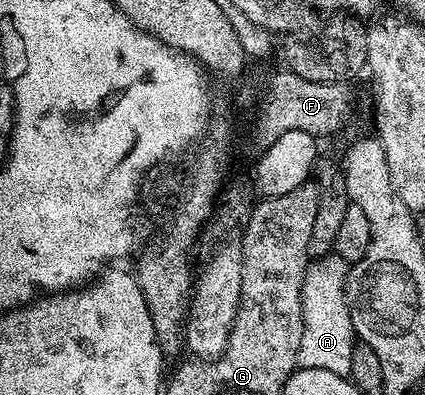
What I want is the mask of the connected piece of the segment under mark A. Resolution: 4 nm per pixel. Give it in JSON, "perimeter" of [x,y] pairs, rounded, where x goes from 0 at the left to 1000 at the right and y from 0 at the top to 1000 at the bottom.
{"perimeter":[[[786,638],[739,656],[713,696],[708,878],[701,881],[701,929],[762,932],[819,954],[835,843],[828,830],[826,785],[816,775],[814,714],[821,668]]]}

